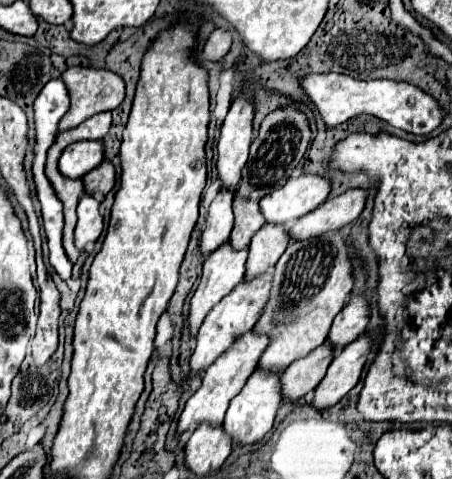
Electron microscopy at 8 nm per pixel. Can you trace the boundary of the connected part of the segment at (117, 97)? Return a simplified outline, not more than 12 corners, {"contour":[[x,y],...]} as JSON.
{"contour":[[70,67],[62,73],[72,105],[60,131],[114,111],[124,81],[108,69]]}

